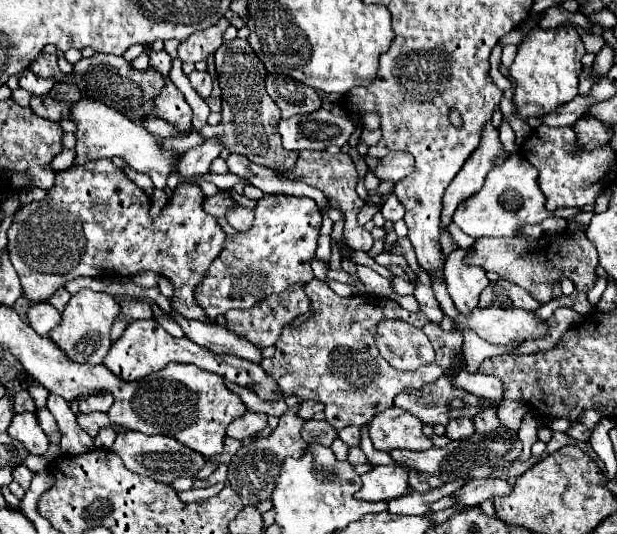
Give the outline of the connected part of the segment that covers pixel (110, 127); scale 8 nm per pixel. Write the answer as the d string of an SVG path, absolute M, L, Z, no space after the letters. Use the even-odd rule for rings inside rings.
M81 99L71 107L71 111L73 111L71 119L77 123L75 165L81 165L85 161L95 161L95 159L111 159L117 155L117 157L125 159L135 171L149 175L155 187L165 189L165 181L177 169L183 153L165 149L161 137L149 133L141 123L127 119L125 115L121 115L119 111L115 111L103 103Z

